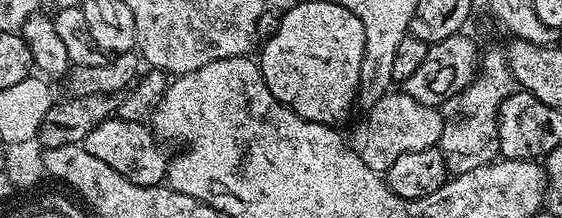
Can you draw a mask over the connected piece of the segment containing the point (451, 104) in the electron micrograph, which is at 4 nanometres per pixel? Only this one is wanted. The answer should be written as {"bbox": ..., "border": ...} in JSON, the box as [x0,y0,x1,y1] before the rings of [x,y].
{"bbox":[438,49,514,174],"border":[[[492,49],[481,56],[476,78],[465,89],[458,91],[458,95],[444,101],[444,122],[438,148],[446,159],[449,174],[474,171],[474,167],[491,165],[500,157],[498,115],[502,103],[513,91],[514,82],[507,56],[501,50],[499,53]]]}

